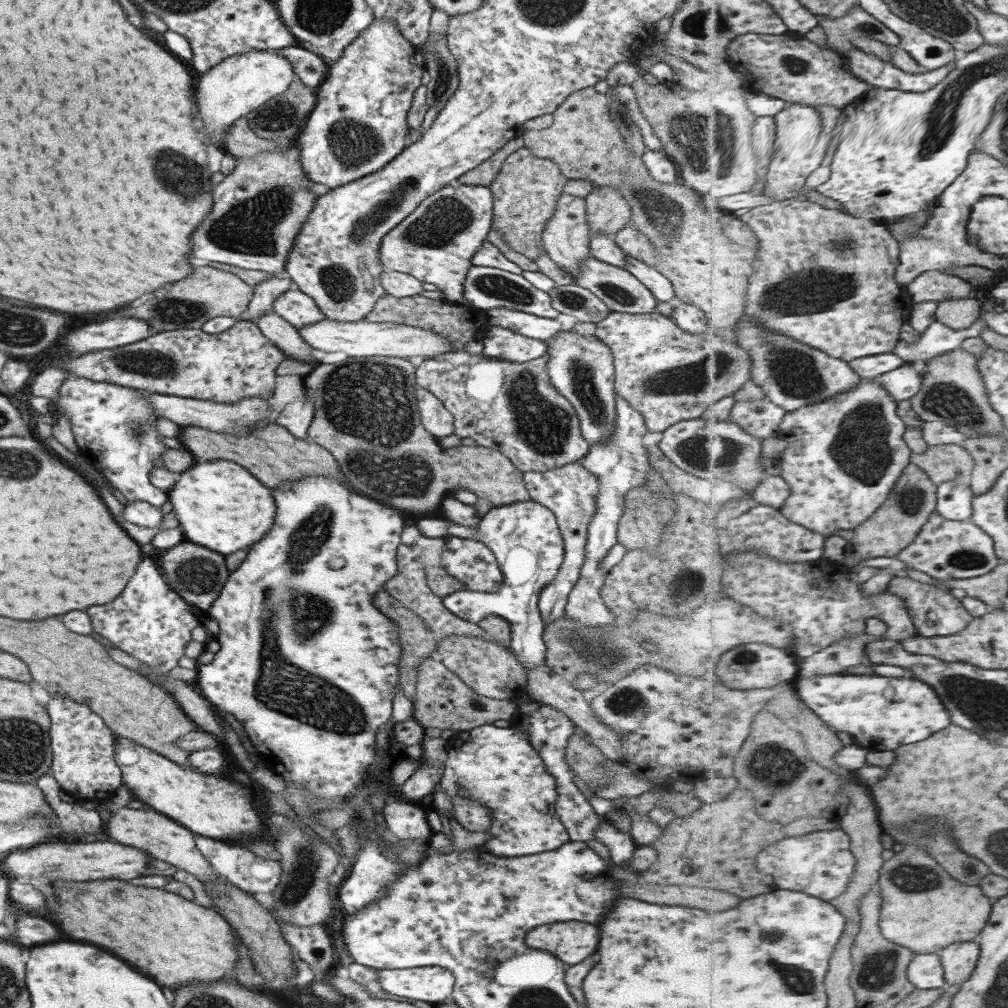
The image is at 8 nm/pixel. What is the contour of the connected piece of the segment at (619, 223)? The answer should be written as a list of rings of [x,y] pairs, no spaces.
[[[594,188],[585,196],[591,234],[616,234],[631,222],[631,203],[618,189]]]

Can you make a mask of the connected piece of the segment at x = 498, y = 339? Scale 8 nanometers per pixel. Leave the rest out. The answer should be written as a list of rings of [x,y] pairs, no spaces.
[[[500,326],[489,327],[481,338],[483,355],[510,362],[524,362],[540,358],[547,353],[547,342],[517,334]]]

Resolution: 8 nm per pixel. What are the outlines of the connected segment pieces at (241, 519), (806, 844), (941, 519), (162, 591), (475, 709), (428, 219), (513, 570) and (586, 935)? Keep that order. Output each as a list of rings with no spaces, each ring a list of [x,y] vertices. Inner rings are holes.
[[[229,459],[197,460],[195,464],[182,471],[167,492],[171,511],[184,528],[185,540],[188,538],[188,541],[221,555],[247,550],[242,546],[258,542],[274,522],[277,508],[273,492]]]
[[[842,828],[806,833],[804,836],[787,836],[780,842],[768,844],[757,857],[759,869],[775,877],[780,889],[807,892],[822,900],[836,900],[851,887],[858,859],[852,850],[853,840]]]
[[[939,510],[931,516],[919,539],[910,547],[904,548],[898,558],[911,568],[940,580],[984,576],[1004,563],[997,552],[995,538],[980,525],[972,520],[957,521],[946,518]]]
[[[154,560],[140,562],[134,578],[112,604],[86,610],[94,624],[94,632],[138,659],[143,664],[138,672],[156,684],[158,677],[178,666],[178,660],[192,640],[192,630],[199,625],[196,615],[190,612],[190,604],[171,589],[158,568]]]
[[[436,656],[422,659],[419,664],[416,681],[416,700],[413,702],[413,716],[425,729],[431,727],[440,732],[452,729],[455,732],[470,731],[470,729],[493,724],[495,720],[510,721],[517,711],[517,705],[508,699],[498,700],[480,696]]]
[[[484,185],[441,188],[382,237],[379,248],[381,264],[385,270],[402,272],[422,283],[435,285],[445,294],[446,302],[473,309],[464,301],[464,282],[473,266],[472,257],[493,228],[493,202],[492,191]]]
[[[530,500],[492,507],[480,520],[480,524],[476,529],[460,526],[456,523],[451,525],[448,528],[448,535],[481,541],[492,550],[503,574],[503,583],[496,592],[469,591],[466,588],[453,592],[443,598],[443,605],[452,614],[476,624],[483,623],[492,615],[507,620],[511,626],[511,644],[509,648],[511,648],[511,652],[515,654],[528,675],[529,670],[545,664],[545,658],[547,657],[547,648],[543,639],[545,624],[537,607],[539,594],[547,584],[554,580],[565,555],[563,538],[555,514],[549,508]]]
[[[586,922],[544,924],[528,932],[525,943],[533,949],[548,950],[568,966],[575,965],[596,950],[598,930]]]

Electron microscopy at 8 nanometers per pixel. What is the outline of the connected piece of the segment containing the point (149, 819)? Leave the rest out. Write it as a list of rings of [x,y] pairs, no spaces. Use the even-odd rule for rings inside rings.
[[[122,808],[110,818],[108,832],[120,844],[142,848],[148,852],[149,856],[164,860],[164,862],[173,864],[178,869],[196,876],[204,885],[217,885],[218,875],[204,858],[204,855],[197,849],[195,835],[162,813],[157,813],[153,809],[130,810],[130,808]]]

